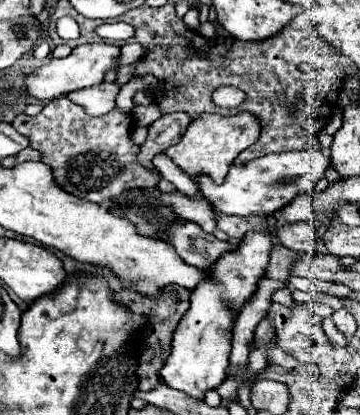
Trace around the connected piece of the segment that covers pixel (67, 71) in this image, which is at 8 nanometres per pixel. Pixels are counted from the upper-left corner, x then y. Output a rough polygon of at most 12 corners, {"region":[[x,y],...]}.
{"region":[[80,44],[26,78],[38,100],[98,86],[120,46]]}

